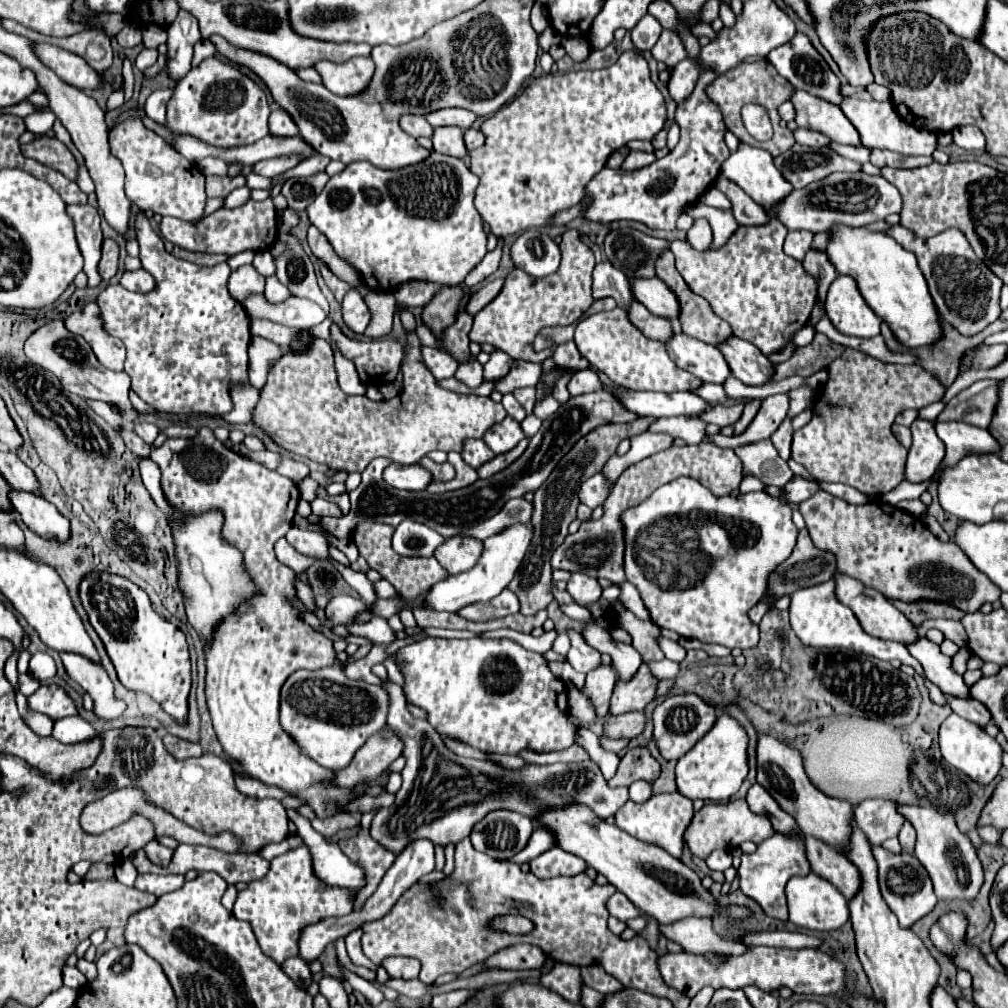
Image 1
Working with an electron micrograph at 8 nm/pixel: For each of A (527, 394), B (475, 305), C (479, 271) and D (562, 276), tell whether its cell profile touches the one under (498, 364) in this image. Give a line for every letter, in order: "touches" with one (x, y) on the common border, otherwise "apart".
A: apart
B: apart
C: apart
D: touches (504, 351)

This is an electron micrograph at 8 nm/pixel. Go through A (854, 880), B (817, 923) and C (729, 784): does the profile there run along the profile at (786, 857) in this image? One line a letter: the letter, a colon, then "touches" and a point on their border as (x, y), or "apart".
A: touches (806, 854)
B: touches (784, 891)
C: apart

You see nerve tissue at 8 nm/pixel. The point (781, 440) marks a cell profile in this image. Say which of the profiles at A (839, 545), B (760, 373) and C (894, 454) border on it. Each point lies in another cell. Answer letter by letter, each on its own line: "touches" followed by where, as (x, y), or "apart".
A: apart
B: apart
C: touches (790, 444)

